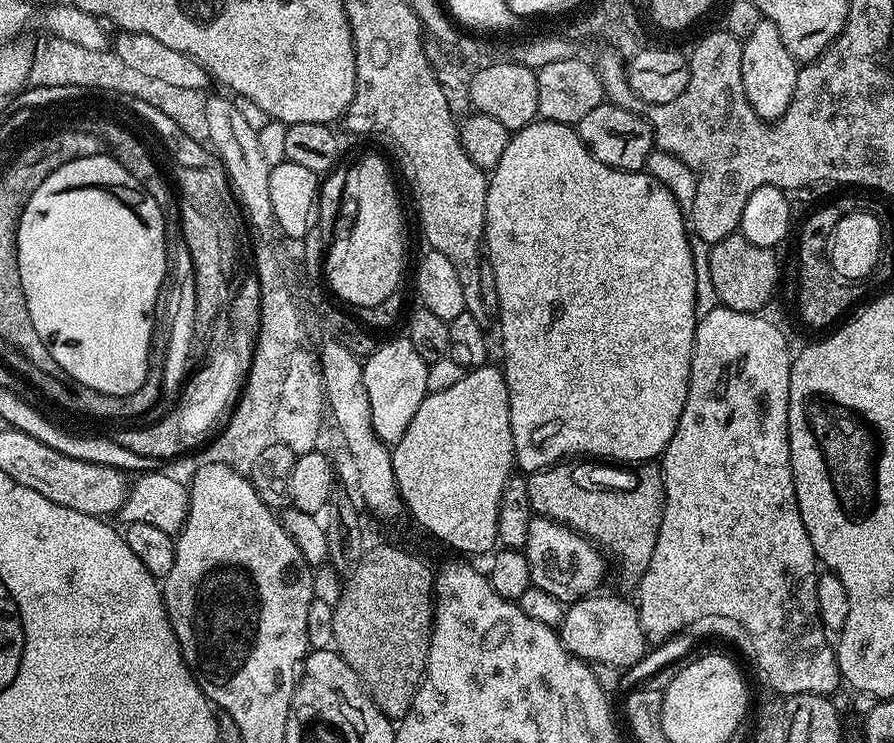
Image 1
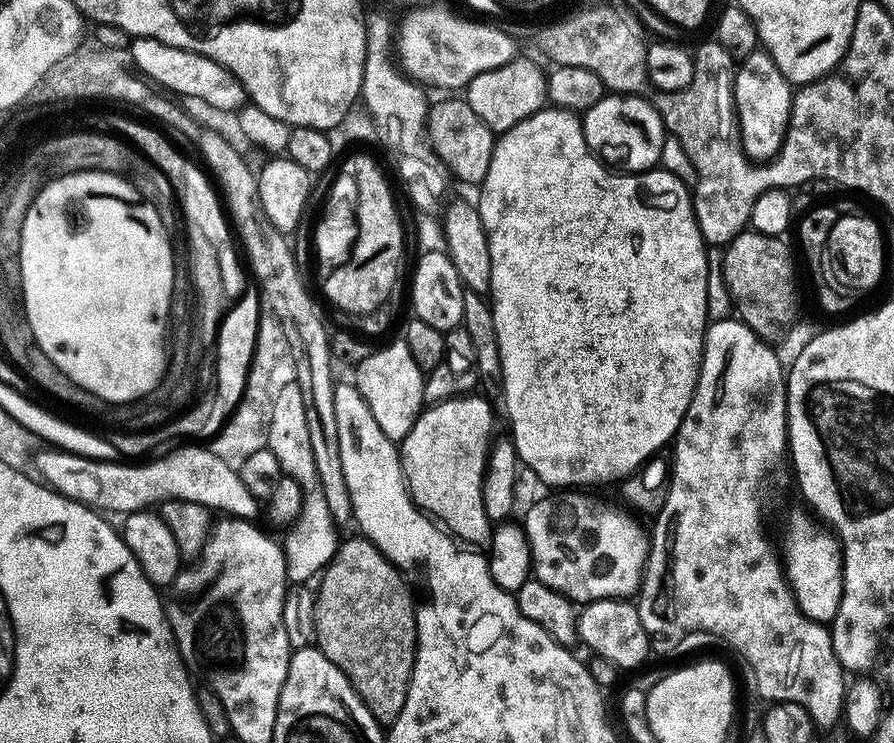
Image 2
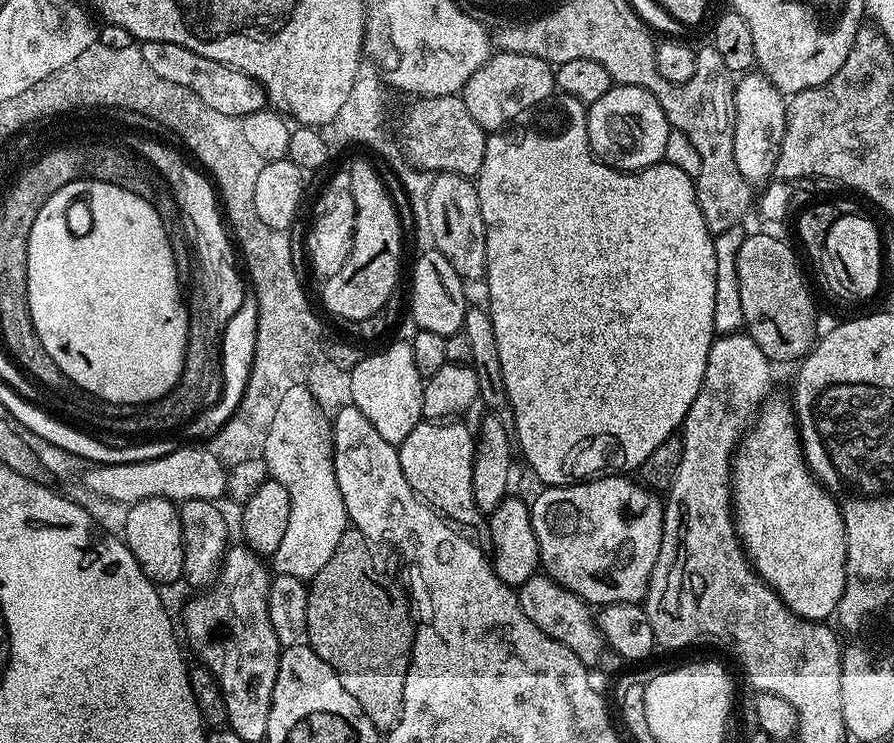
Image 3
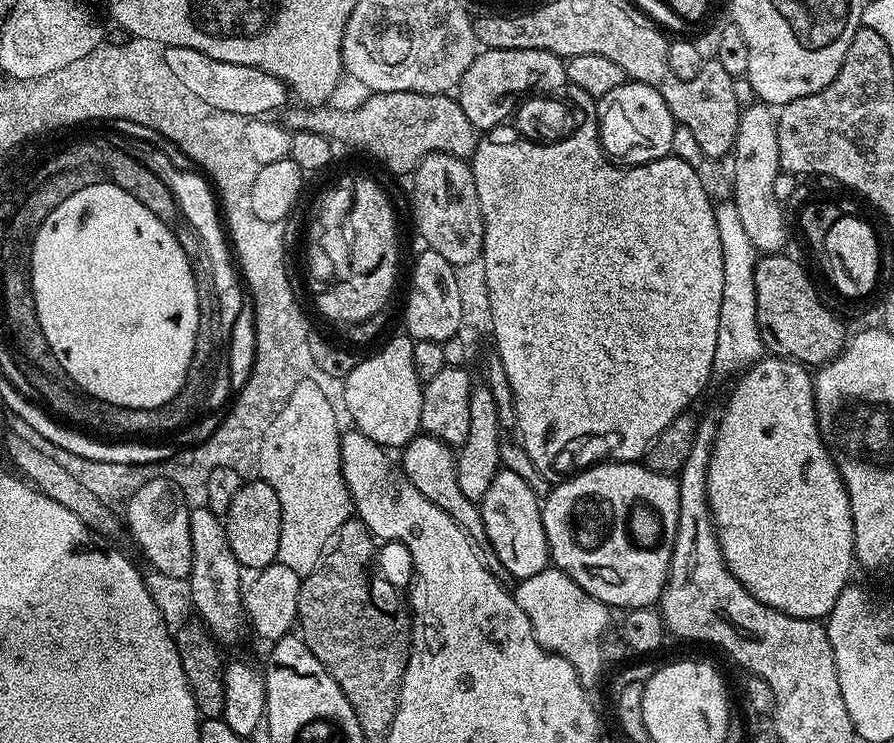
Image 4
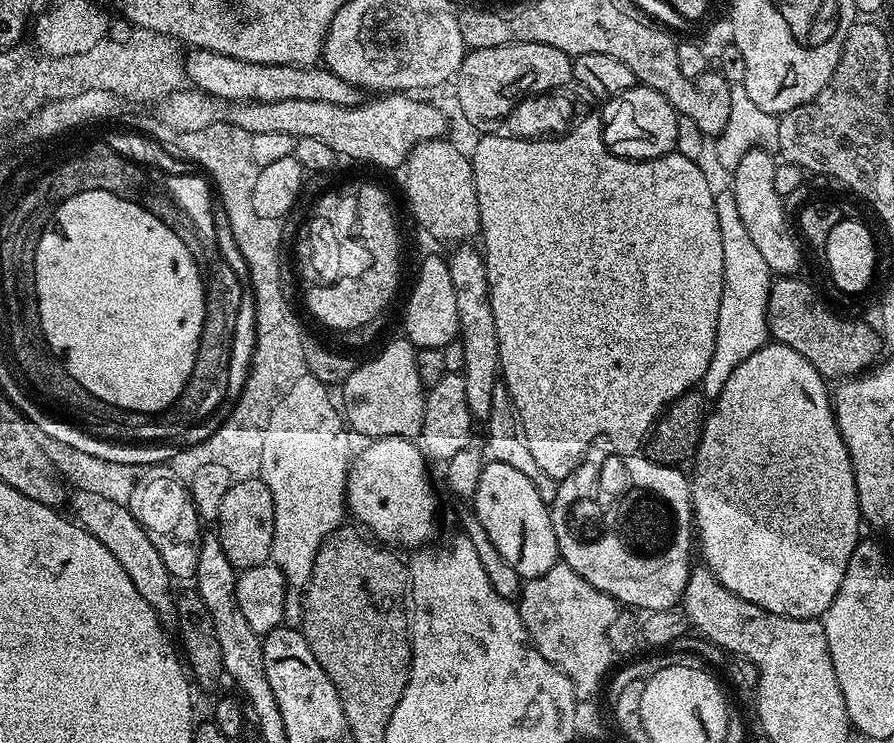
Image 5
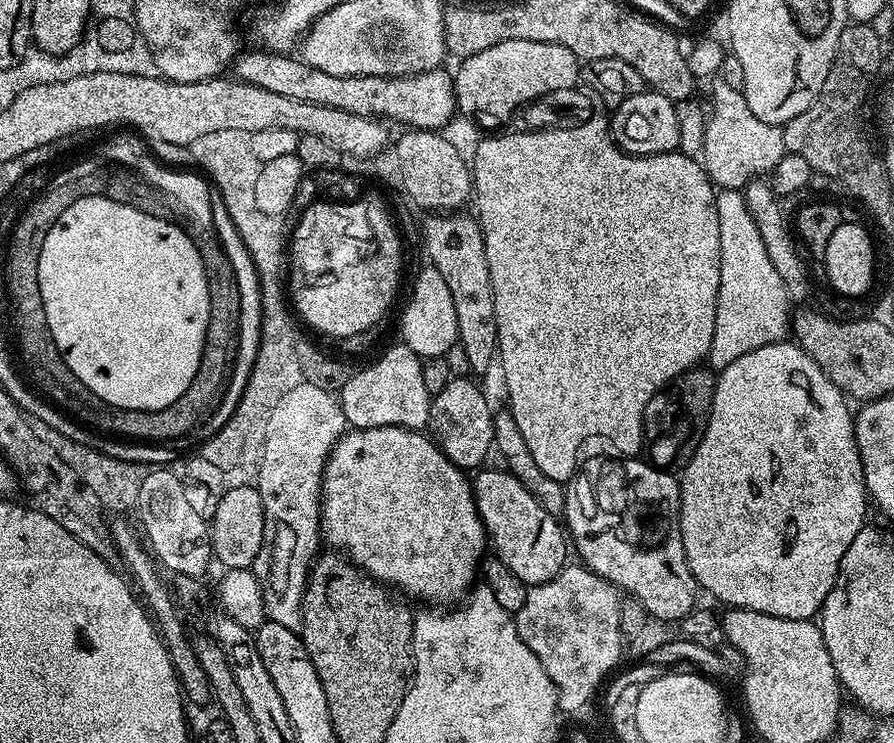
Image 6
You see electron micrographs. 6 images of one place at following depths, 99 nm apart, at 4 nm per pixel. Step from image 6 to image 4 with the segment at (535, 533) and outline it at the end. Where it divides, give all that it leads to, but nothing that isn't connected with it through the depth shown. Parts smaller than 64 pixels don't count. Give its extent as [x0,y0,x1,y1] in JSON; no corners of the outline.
[478,467,549,581]

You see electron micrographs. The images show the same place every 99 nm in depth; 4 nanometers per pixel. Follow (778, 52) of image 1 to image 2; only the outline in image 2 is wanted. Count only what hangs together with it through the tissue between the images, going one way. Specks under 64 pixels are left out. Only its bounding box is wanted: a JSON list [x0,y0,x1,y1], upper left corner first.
[733,50,794,162]

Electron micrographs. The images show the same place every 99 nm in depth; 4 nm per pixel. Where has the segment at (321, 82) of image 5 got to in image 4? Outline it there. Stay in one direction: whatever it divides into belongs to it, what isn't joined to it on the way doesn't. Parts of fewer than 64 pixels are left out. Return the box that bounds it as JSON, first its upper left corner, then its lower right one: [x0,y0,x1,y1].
[164,46,290,118]

